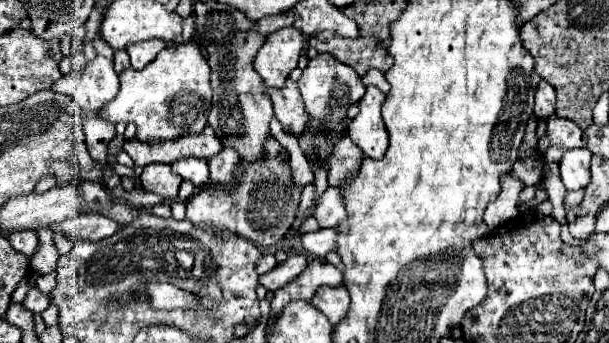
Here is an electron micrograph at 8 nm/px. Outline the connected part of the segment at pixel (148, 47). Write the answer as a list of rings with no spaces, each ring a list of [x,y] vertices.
[[[147,40],[147,42],[141,42],[141,44],[131,44],[127,48],[127,54],[131,58],[131,66],[141,70],[145,68],[149,62],[155,60],[155,56],[167,48],[167,42],[165,40]]]

